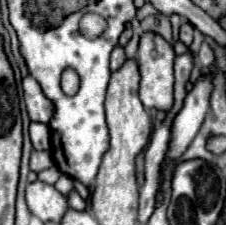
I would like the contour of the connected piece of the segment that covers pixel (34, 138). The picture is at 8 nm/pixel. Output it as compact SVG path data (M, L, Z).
M31 122L29 134L31 134L31 142L33 142L35 150L49 150L51 148L51 130L47 124Z

